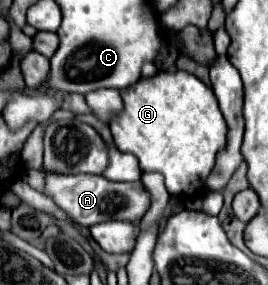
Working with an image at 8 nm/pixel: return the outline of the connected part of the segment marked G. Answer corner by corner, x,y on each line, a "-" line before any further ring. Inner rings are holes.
159,70
153,78
141,78
137,84
121,90
121,96
125,110
109,124
117,148
121,152
135,154
143,172
159,172
165,178
165,188
171,196
177,196
181,200
197,198
203,192
209,174
215,172
217,154
225,148
229,132
213,90
189,72
179,70
171,74

